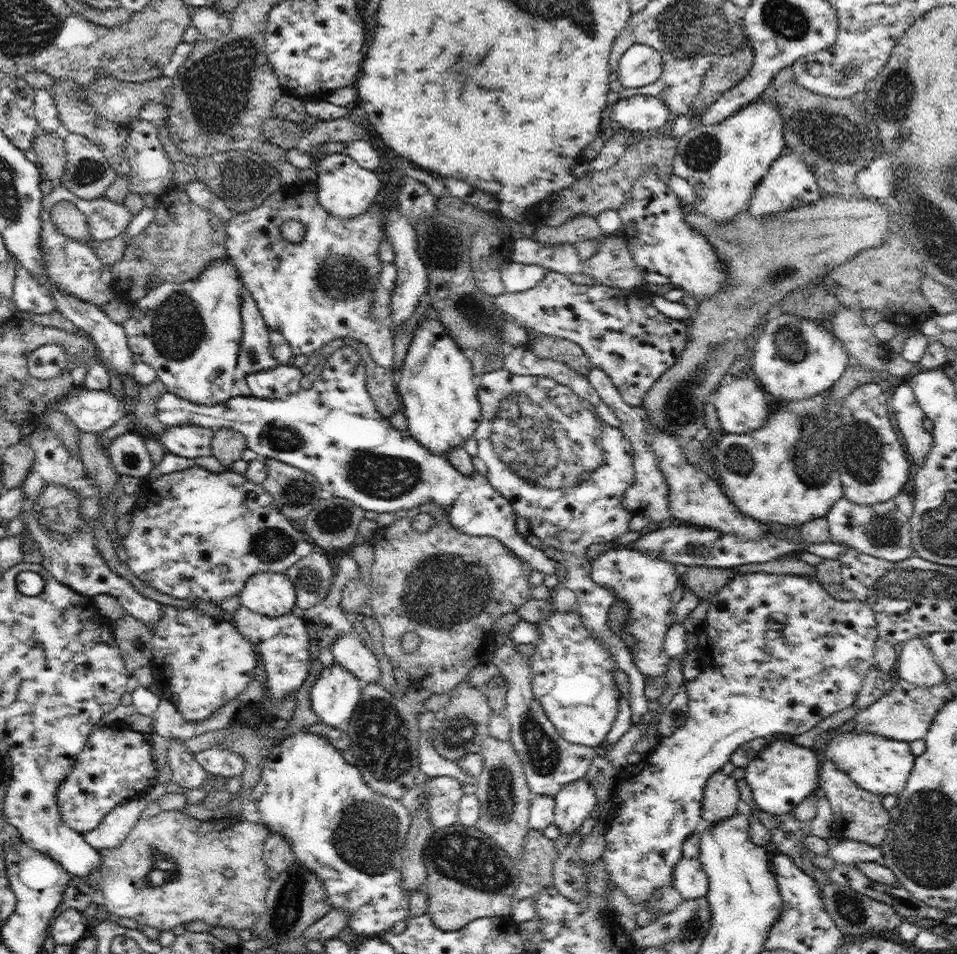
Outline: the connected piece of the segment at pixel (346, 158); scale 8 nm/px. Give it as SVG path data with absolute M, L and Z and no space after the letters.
M347 152L328 155L322 154L322 157L318 159L318 178L316 183L318 188L317 199L320 205L322 205L326 211L330 211L330 213L336 215L336 217L342 217L342 219L356 217L368 211L370 205L374 204L374 199L380 196L380 192L382 192L382 187L384 186L373 171L358 165Z

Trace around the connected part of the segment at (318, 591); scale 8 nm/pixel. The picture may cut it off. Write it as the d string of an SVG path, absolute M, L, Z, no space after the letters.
M317 549L290 566L287 575L294 584L296 605L308 610L327 598L335 574L324 550Z

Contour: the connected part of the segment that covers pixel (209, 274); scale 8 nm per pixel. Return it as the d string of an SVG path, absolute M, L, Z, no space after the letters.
M226 254L222 259L212 259L212 263L192 280L182 283L164 281L162 285L152 285L144 298L129 300L132 313L123 322L123 330L133 362L149 365L168 392L199 405L212 406L240 395L235 380L239 374L237 358L243 336L242 288L245 286L240 269Z

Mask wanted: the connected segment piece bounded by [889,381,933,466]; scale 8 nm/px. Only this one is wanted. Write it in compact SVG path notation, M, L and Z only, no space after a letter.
M903 381L889 396L890 411L894 426L904 442L911 462L924 465L926 454L930 451L932 433L923 427L924 414L914 396L912 388Z

